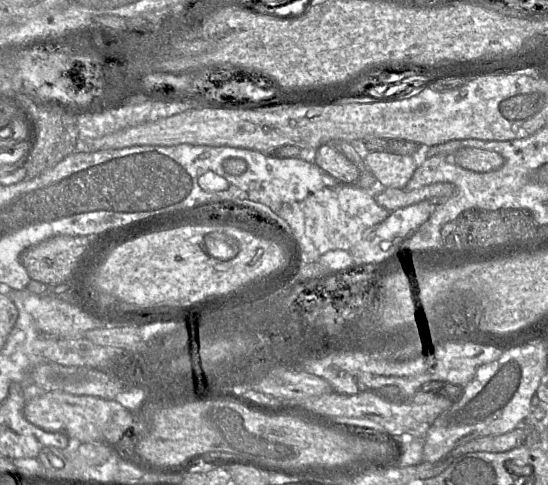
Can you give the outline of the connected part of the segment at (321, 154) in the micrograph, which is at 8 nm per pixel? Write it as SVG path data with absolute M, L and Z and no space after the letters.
M323 144L316 150L315 164L347 185L356 185L360 176L356 165L328 144Z

